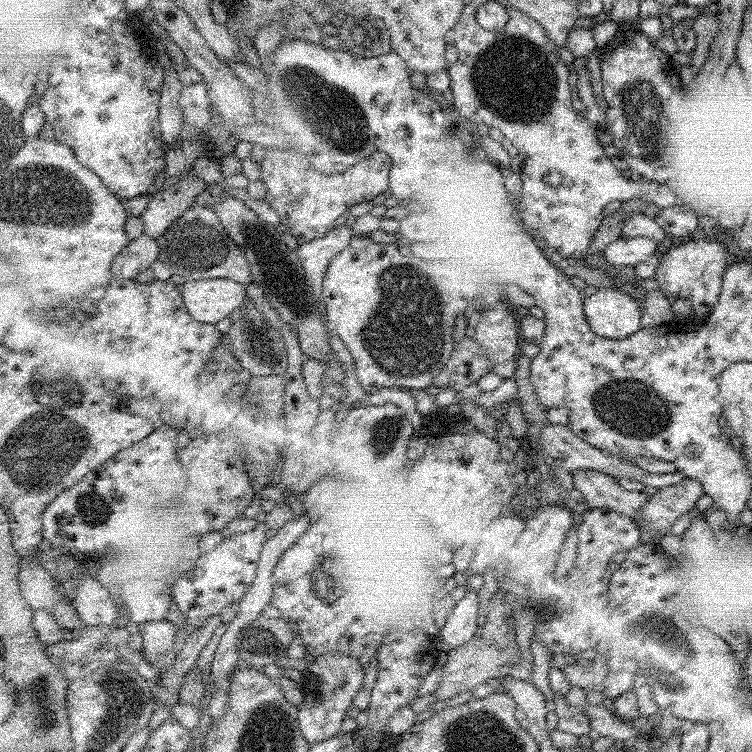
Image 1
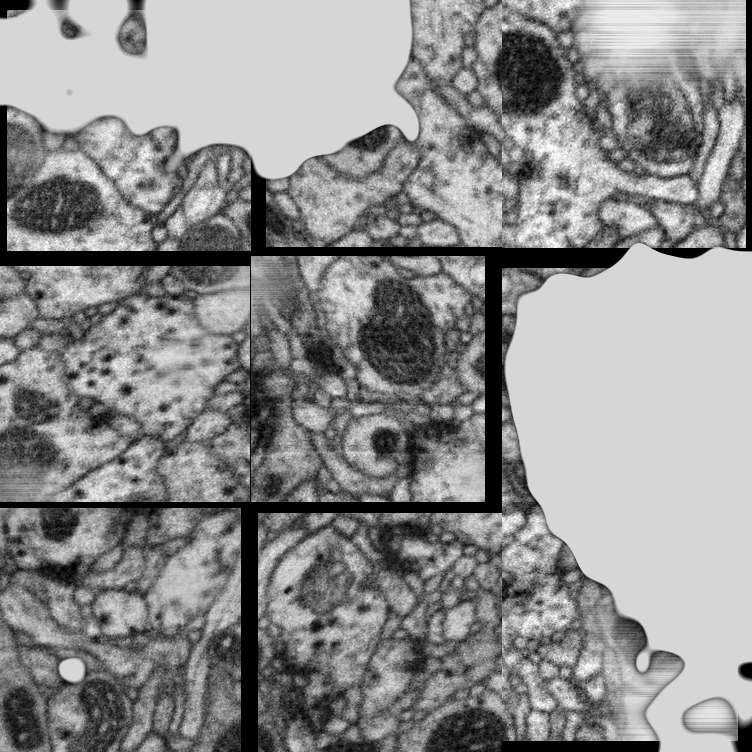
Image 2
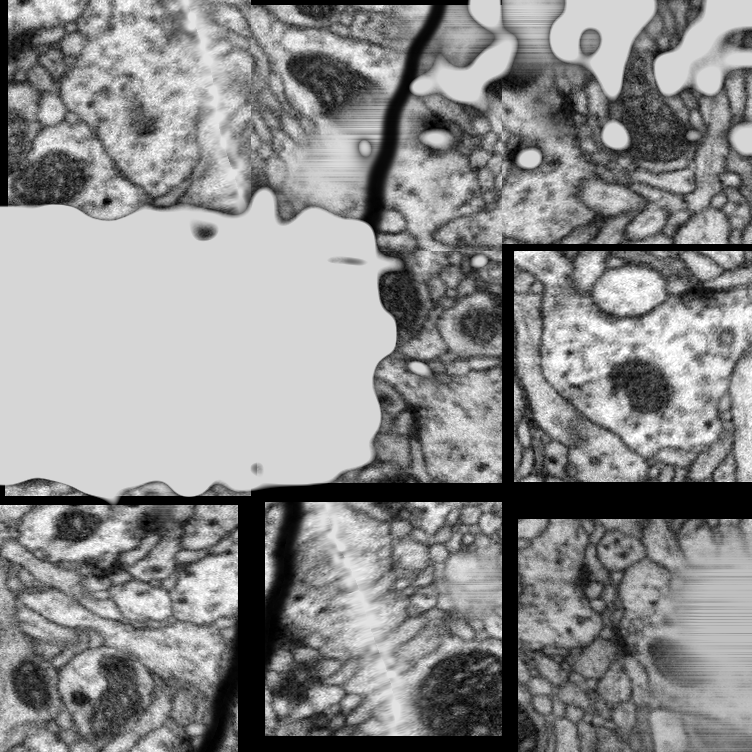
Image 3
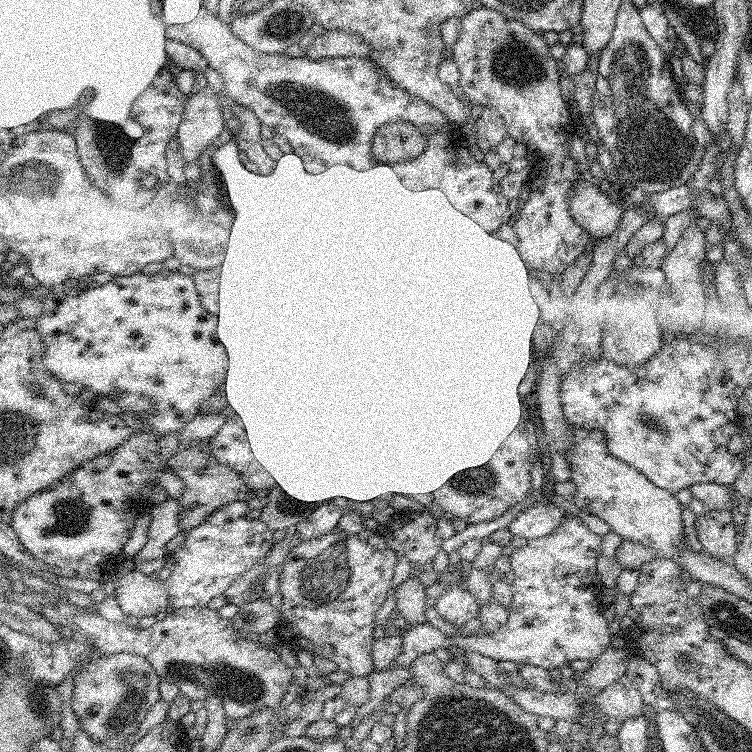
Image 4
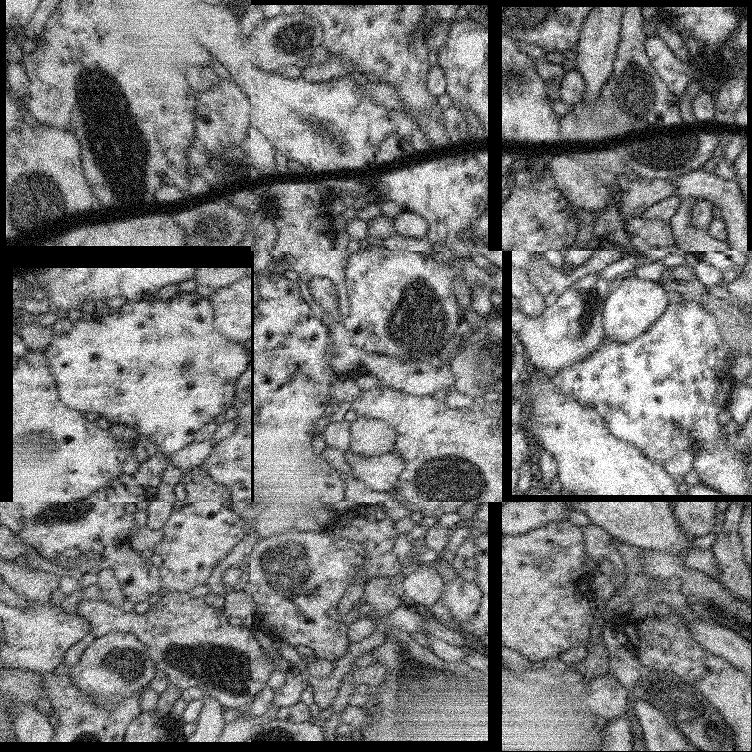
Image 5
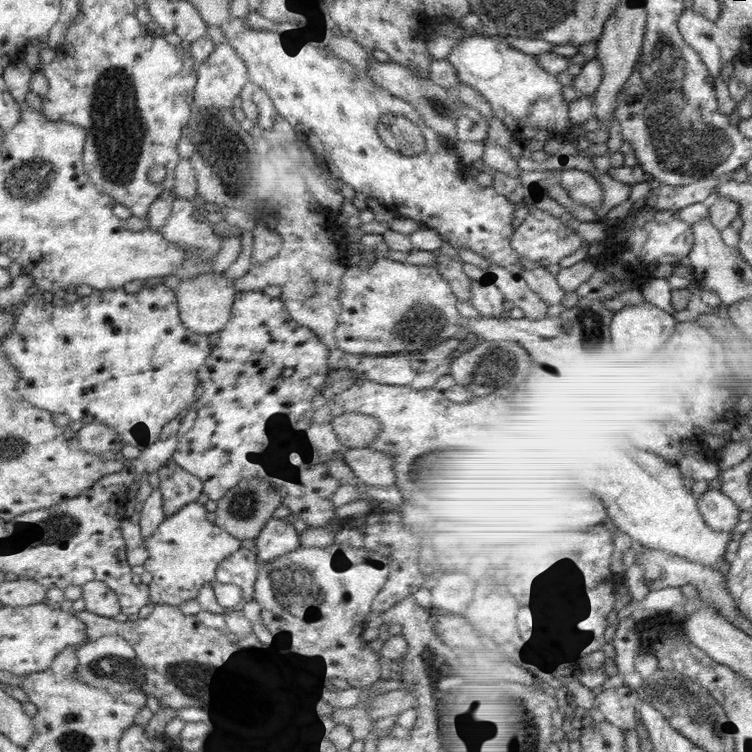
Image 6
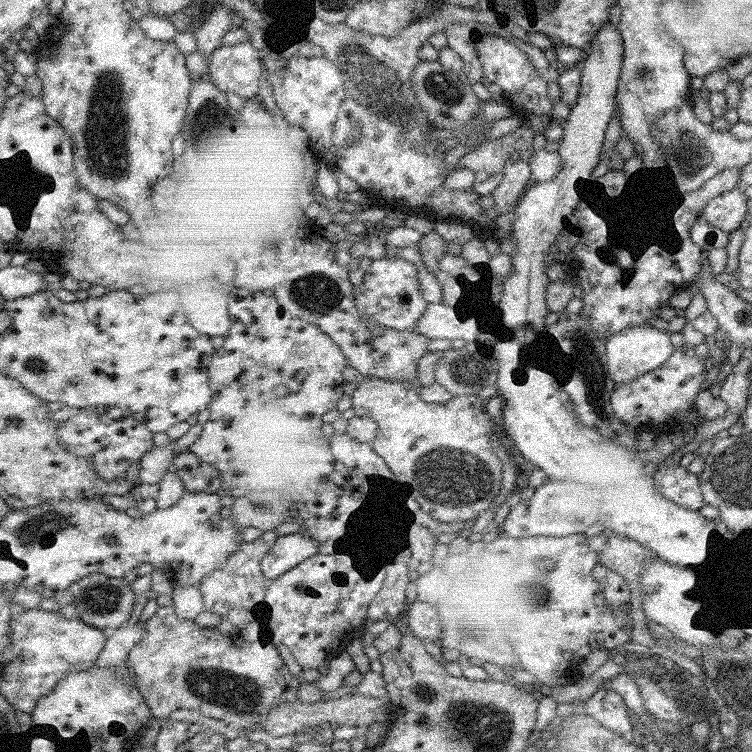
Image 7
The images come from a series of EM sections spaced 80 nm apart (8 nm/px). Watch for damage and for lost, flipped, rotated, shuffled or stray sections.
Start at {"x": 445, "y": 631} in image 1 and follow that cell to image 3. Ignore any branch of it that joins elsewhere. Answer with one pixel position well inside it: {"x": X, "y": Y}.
{"x": 463, "y": 565}

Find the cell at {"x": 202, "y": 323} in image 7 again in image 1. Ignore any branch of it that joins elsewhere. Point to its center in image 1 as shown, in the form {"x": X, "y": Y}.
{"x": 209, "y": 301}

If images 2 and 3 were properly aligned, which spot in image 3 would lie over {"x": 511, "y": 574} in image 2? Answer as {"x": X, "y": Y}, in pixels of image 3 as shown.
{"x": 535, "y": 580}

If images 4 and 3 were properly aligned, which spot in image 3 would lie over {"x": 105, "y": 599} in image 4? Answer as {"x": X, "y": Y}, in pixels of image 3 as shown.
{"x": 102, "y": 598}

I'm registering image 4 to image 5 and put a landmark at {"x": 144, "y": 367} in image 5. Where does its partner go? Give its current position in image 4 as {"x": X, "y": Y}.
{"x": 125, "y": 339}

